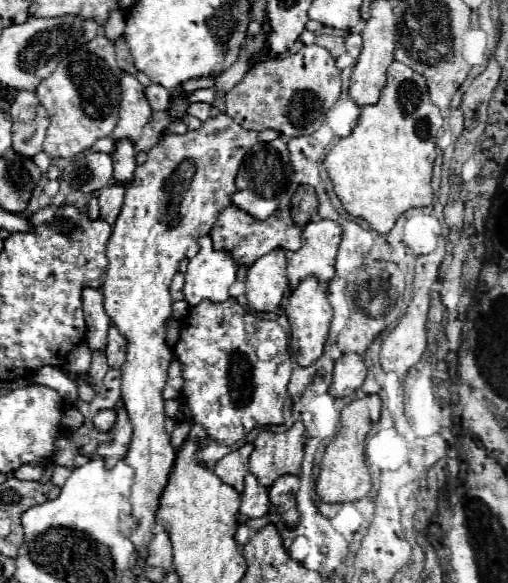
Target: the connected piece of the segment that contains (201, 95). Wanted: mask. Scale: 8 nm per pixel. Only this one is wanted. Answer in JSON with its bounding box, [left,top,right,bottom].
[187,88,215,104]

